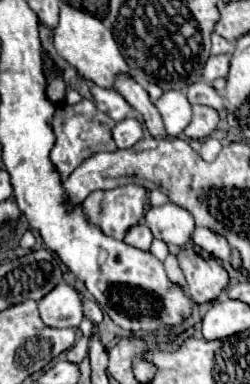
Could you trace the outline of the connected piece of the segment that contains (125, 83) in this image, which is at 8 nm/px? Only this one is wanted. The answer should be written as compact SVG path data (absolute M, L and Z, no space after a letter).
M118 74L116 76L116 82L114 82L114 88L126 98L126 102L138 110L144 118L144 124L146 128L150 130L152 136L166 136L164 132L164 124L162 124L162 118L156 110L156 106L152 104L148 92L128 74Z

